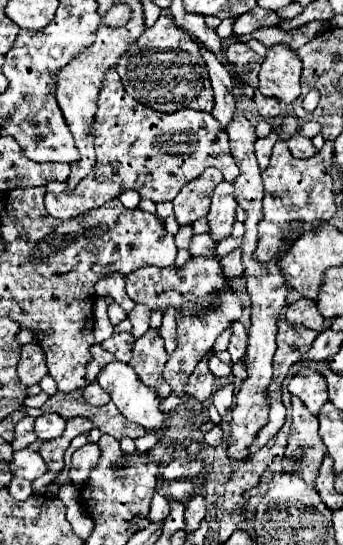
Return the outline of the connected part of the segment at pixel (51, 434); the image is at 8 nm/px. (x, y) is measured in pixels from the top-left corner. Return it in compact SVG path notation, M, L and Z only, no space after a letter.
M44 413L44 415L40 415L36 419L34 431L36 431L38 439L50 441L50 439L56 439L56 437L62 435L64 425L66 425L66 421L60 419L60 417L56 417L56 413Z

